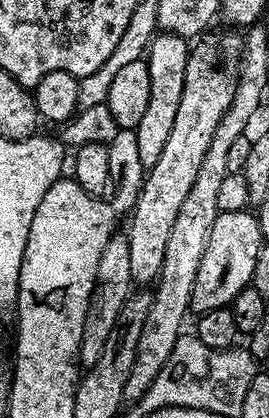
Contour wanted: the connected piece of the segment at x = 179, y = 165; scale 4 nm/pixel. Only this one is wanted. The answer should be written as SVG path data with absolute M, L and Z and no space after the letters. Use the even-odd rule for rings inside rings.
M237 30L213 31L206 31L189 49L187 78L179 98L179 111L175 114L175 126L171 126L171 135L167 138L167 146L163 146L163 154L159 154L159 162L148 169L145 185L141 187L137 204L128 217L131 278L137 286L152 285L161 275L167 238L171 226L175 226L179 206L183 206L183 198L187 198L195 174L199 174L203 154L207 154L207 146L211 146L211 138L215 138L219 118L223 118L231 106L231 98L235 98L235 86L241 76L243 36Z

